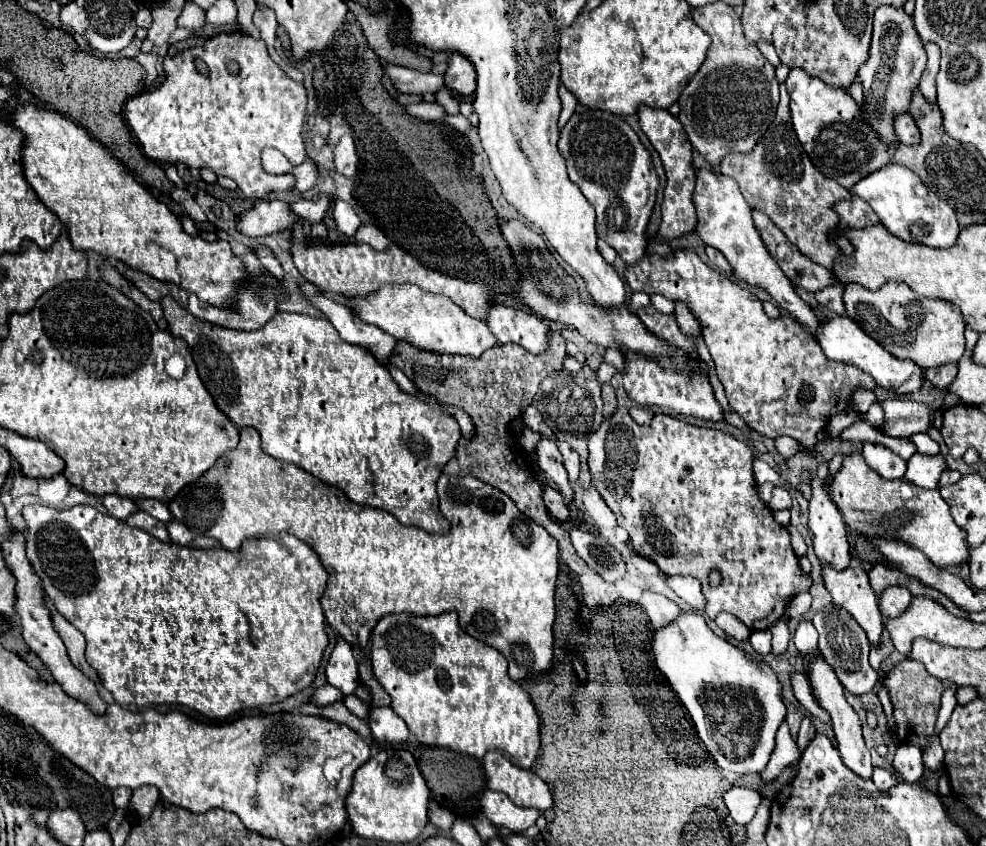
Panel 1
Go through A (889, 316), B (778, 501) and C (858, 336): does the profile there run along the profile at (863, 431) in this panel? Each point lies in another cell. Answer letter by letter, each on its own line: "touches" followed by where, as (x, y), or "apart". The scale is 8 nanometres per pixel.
A: apart
B: apart
C: apart

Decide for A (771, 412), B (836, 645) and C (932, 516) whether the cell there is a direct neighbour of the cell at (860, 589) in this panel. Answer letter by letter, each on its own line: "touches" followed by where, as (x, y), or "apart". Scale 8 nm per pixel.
A: apart
B: touches (854, 620)
C: apart

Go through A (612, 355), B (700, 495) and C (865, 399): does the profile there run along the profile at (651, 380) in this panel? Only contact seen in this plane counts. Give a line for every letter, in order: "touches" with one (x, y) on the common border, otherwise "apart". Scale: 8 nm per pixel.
A: touches (625, 363)
B: touches (664, 410)
C: apart

